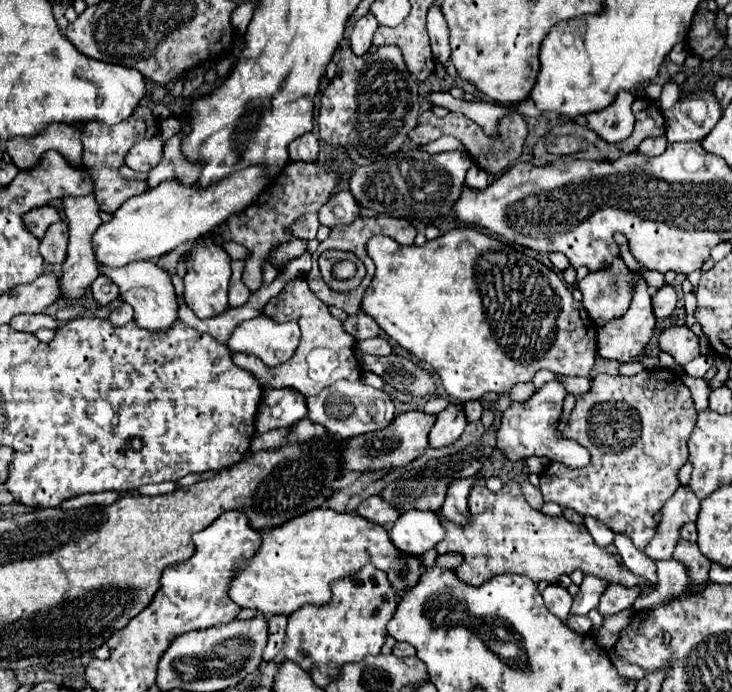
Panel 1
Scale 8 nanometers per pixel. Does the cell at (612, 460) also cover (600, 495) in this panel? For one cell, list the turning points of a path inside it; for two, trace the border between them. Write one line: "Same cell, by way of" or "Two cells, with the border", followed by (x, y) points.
Same cell, by way of (610, 472), (605, 490)

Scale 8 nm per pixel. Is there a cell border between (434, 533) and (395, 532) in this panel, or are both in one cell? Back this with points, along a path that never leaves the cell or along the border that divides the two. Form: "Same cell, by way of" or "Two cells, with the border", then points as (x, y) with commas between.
Same cell, by way of (414, 525), (398, 530)

